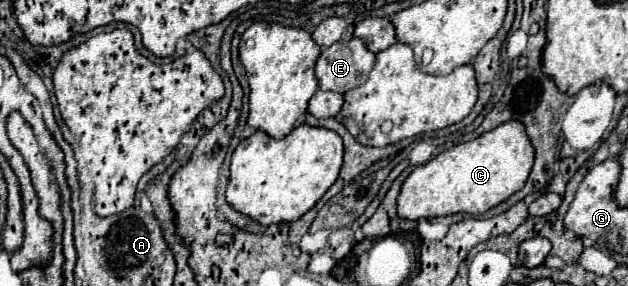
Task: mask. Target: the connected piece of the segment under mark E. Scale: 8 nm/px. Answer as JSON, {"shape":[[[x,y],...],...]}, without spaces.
{"shape":[[[359,38],[339,40],[337,44],[323,48],[315,64],[319,88],[345,94],[347,90],[365,84],[373,60],[375,54],[369,52]]]}

